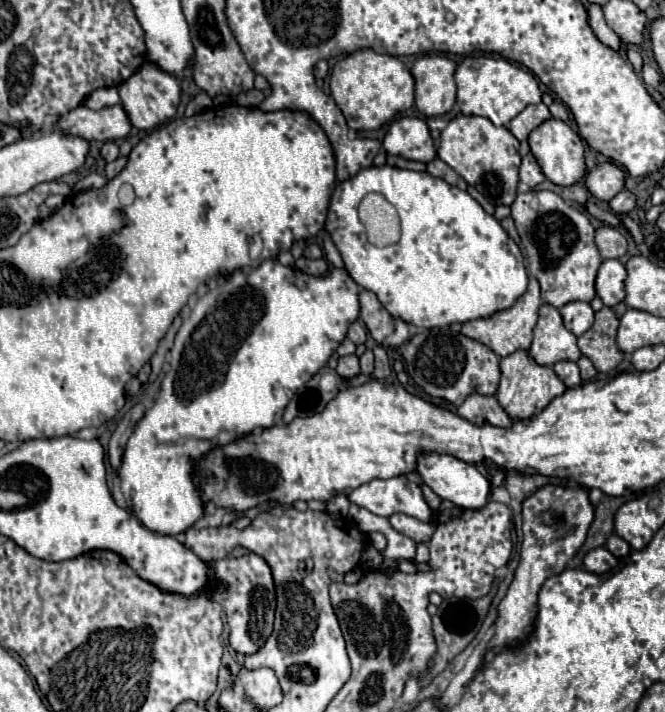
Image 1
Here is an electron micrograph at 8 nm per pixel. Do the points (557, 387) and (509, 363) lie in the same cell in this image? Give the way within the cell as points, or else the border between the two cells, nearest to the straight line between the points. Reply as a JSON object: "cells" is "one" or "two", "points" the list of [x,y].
{"cells":"one","points":[[551,375]]}

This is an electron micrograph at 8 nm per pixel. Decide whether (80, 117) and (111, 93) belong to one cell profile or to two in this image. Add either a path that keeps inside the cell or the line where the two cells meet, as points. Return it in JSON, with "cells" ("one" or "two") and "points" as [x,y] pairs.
{"cells":"two","points":[[82,105],[85,105],[87,108],[90,109],[101,109],[107,106],[114,106],[115,104],[121,103]]}

